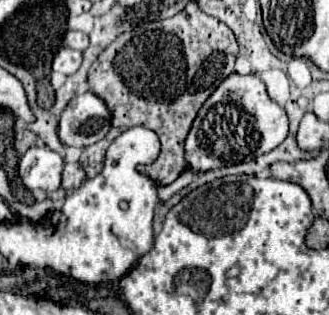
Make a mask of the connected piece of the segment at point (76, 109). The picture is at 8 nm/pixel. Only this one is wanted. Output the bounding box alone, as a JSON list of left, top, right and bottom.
[58,92,112,148]

